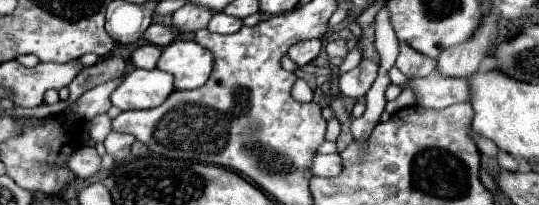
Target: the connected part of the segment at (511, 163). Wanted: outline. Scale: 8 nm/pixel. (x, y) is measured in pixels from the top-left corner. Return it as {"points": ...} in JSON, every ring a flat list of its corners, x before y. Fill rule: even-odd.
{"points":[[499,151,499,165,501,165,501,169,503,169,503,171,511,171,511,173,521,171,519,161,515,161,511,155,505,155,503,151]]}

